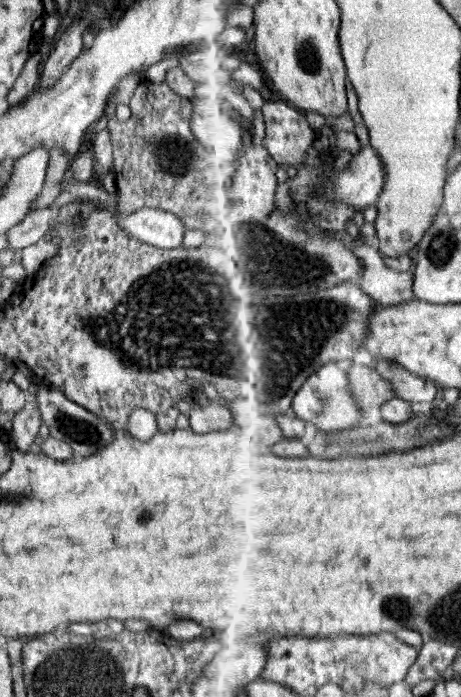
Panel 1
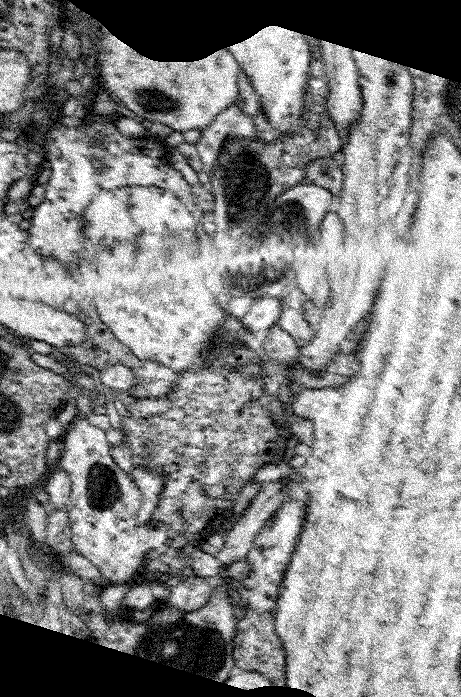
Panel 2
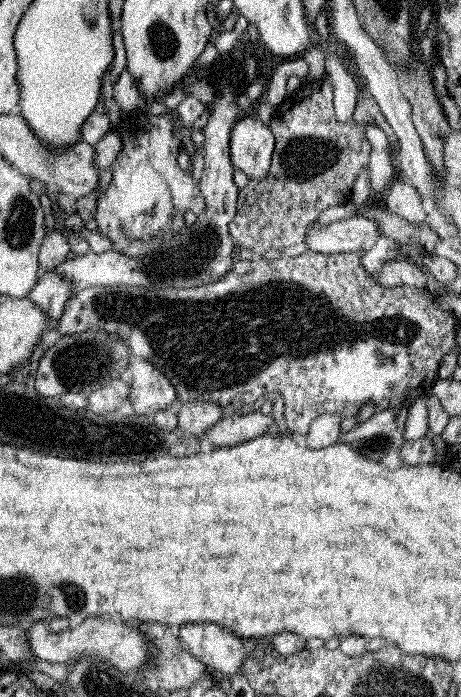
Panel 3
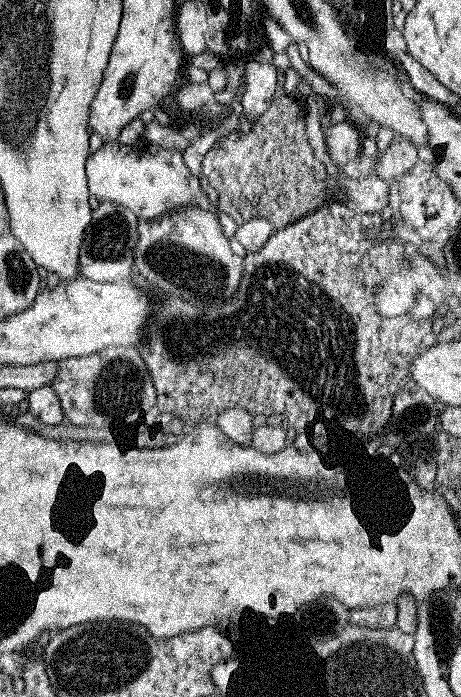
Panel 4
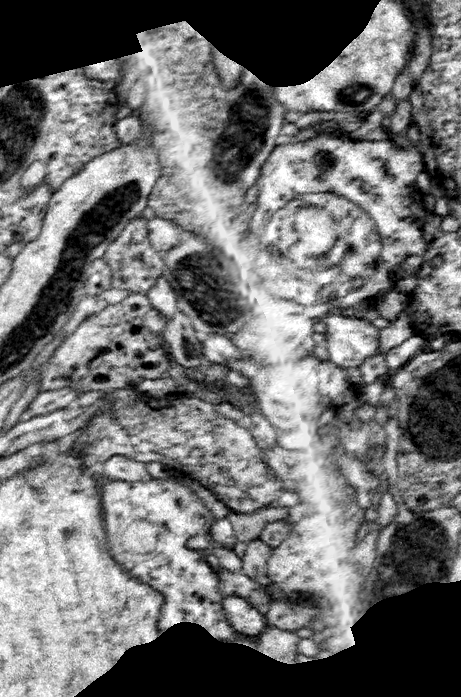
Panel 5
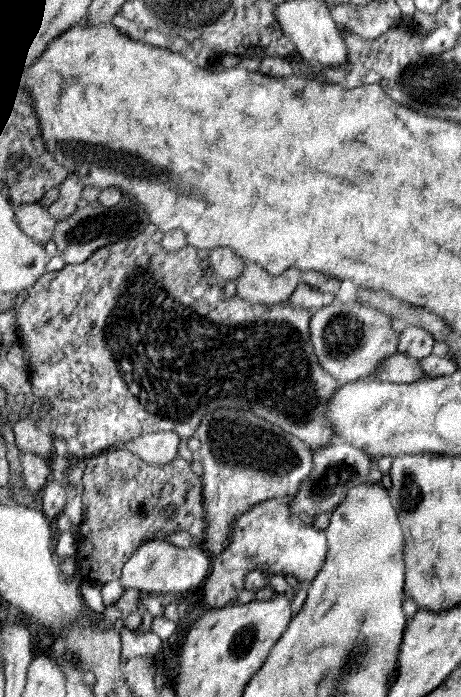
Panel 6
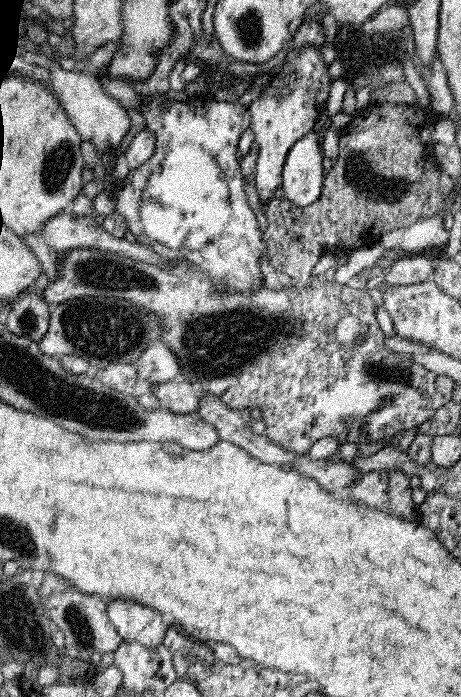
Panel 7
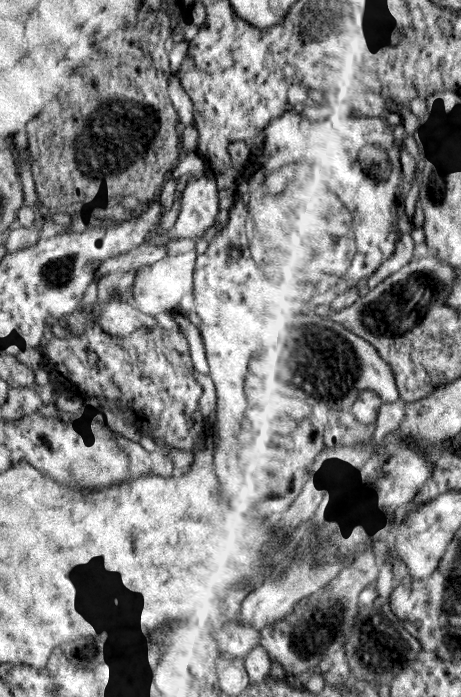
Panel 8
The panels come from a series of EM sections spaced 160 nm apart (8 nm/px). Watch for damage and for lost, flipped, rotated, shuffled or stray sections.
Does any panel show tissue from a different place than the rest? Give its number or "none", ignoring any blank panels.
none

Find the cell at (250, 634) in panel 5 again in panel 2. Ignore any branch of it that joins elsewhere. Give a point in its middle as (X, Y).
(189, 596)

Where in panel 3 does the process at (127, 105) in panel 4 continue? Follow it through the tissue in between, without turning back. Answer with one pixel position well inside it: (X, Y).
(165, 25)

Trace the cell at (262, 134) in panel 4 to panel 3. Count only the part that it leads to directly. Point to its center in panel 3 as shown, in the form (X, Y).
(316, 158)

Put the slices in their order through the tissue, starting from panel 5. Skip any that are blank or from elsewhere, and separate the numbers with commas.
5, 8, 2, 7, 3, 1, 6, 4

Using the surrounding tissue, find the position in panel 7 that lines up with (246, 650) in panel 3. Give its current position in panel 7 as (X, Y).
(171, 645)

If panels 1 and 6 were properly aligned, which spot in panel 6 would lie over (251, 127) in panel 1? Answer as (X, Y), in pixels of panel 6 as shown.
(191, 575)

